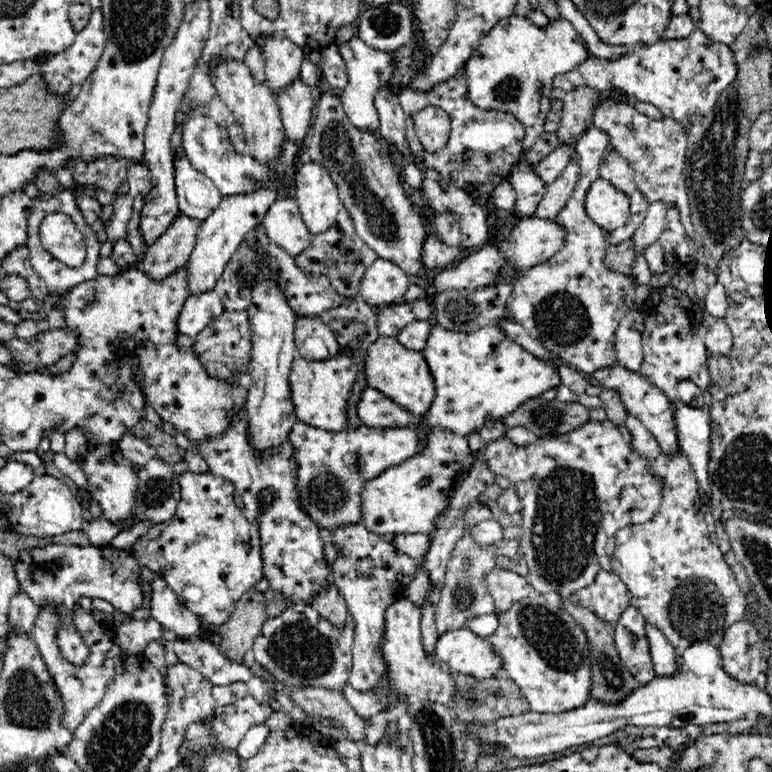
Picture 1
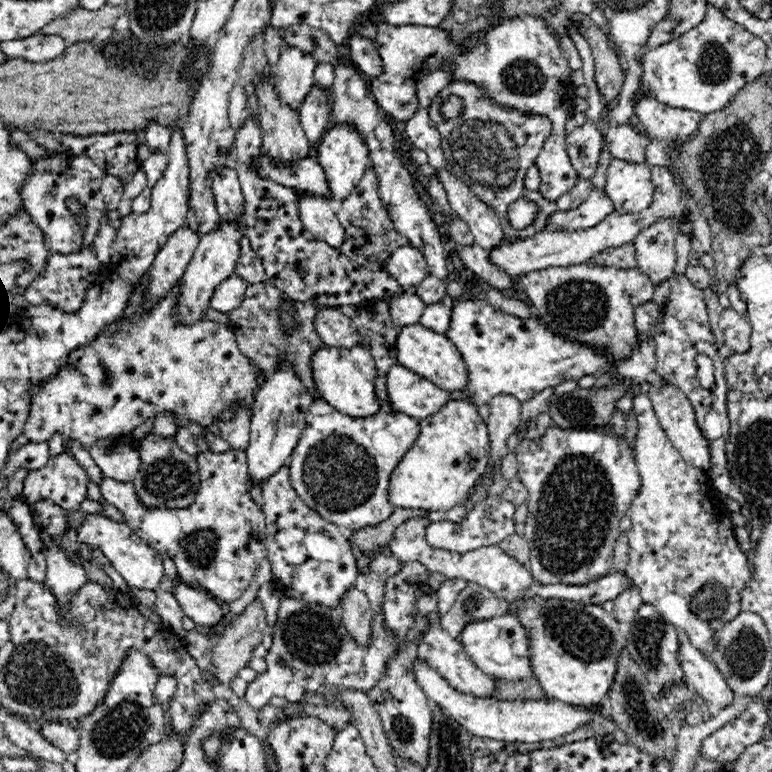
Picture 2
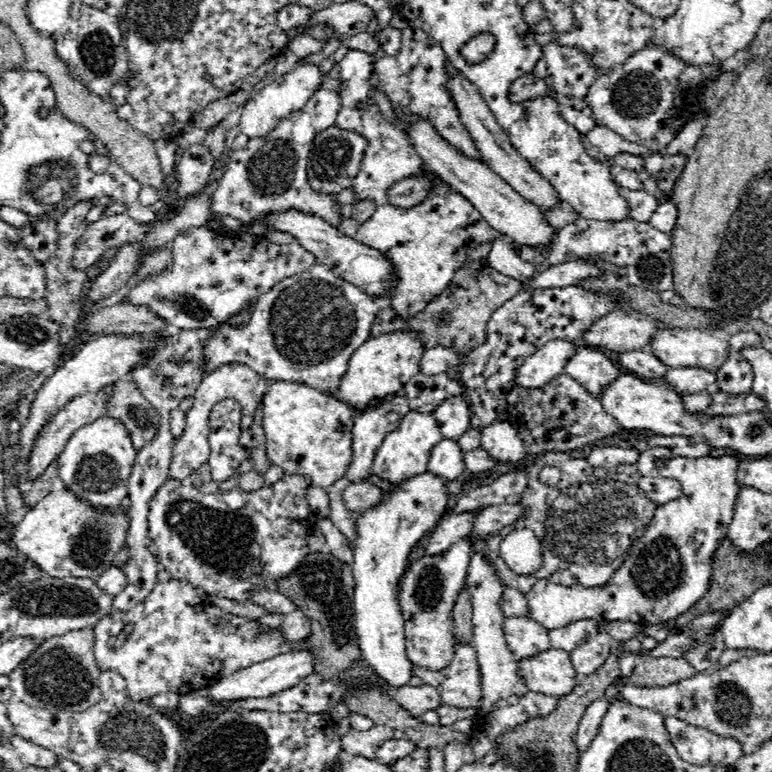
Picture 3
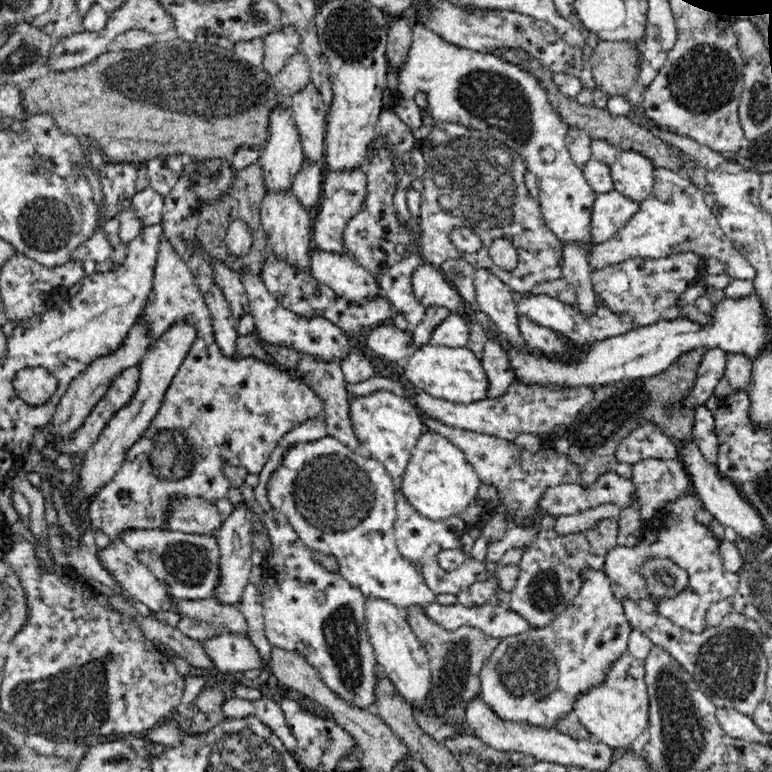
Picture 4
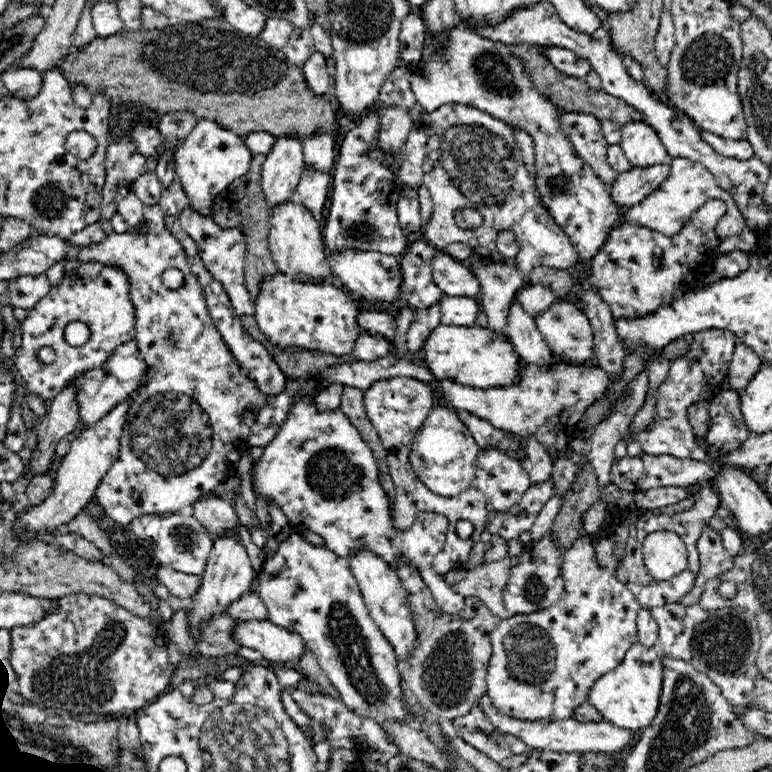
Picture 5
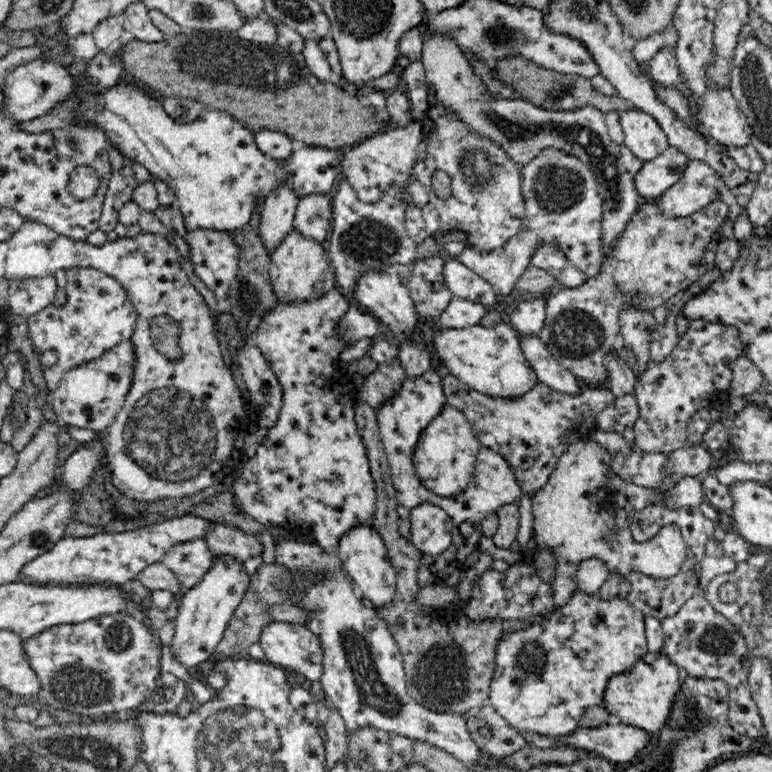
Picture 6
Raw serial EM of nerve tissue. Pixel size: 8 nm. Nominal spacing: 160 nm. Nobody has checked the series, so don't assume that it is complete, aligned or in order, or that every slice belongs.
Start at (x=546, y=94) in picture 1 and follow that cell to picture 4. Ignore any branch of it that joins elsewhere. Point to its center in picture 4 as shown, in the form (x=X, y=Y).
(x=465, y=86)

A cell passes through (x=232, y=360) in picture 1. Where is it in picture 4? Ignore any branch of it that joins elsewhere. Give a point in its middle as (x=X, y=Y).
(x=327, y=381)

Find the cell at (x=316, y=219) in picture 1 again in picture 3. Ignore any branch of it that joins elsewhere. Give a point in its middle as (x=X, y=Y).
(x=636, y=406)

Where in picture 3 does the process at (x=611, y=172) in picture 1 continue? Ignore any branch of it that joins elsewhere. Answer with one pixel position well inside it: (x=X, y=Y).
(x=586, y=660)

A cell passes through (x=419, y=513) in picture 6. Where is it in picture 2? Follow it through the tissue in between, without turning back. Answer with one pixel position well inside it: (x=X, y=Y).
(x=342, y=467)

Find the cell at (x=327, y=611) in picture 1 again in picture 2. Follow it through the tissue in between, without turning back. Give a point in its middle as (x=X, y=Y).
(x=357, y=612)

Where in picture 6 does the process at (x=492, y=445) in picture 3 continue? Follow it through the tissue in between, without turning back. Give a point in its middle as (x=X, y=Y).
(x=463, y=283)

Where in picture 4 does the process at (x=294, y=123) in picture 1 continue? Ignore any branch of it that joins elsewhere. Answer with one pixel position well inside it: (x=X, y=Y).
(x=307, y=186)

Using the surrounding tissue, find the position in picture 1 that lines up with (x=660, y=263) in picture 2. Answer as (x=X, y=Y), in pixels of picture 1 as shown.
(x=644, y=275)

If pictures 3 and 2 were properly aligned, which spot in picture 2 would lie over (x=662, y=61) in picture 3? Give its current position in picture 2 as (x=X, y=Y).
(x=12, y=181)

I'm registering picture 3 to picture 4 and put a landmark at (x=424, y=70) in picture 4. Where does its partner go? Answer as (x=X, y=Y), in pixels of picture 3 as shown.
(x=707, y=497)

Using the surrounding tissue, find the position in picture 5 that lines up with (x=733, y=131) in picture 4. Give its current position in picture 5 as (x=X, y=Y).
(x=739, y=113)

